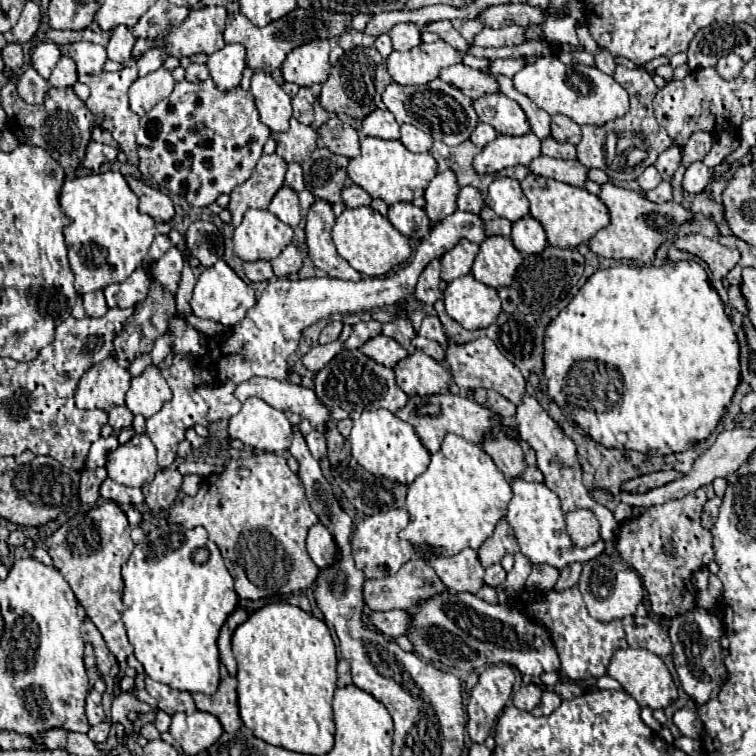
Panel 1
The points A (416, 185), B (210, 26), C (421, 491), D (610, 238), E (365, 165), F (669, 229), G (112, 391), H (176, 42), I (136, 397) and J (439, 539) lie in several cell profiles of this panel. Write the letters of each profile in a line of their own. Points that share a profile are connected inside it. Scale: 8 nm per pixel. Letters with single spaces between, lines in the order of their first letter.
A E
B H
C J
D F
G
I

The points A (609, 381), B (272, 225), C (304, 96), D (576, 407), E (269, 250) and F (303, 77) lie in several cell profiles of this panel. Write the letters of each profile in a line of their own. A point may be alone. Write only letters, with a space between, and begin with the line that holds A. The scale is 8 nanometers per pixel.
A D
B E
C
F

